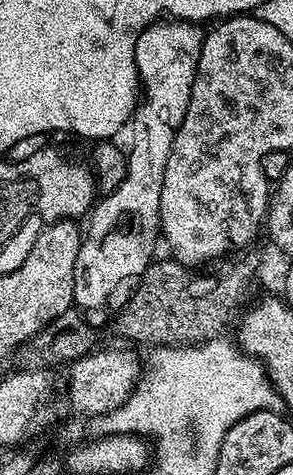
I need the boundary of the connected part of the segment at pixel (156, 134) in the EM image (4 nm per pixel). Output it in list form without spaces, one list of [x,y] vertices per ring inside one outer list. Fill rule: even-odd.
[[[166,18],[150,24],[143,32],[139,32],[134,43],[134,70],[139,84],[137,87],[140,89],[140,99],[134,107],[134,114],[128,125],[130,148],[128,147],[126,152],[126,177],[118,191],[103,195],[90,209],[90,225],[84,228],[80,254],[76,258],[73,307],[82,313],[83,319],[89,324],[109,325],[130,297],[131,289],[122,287],[129,280],[134,282],[141,278],[146,267],[155,259],[154,247],[160,244],[162,227],[160,190],[164,190],[164,170],[168,166],[168,154],[172,150],[176,130],[180,130],[180,122],[184,122],[184,114],[188,112],[188,98],[192,92],[203,35],[203,29],[197,24],[192,24],[188,20]]]

